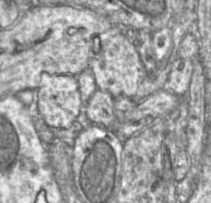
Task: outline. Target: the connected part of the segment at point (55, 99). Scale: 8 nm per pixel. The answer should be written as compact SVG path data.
M74 75L48 77L35 90L35 112L51 129L67 129L84 106Z

